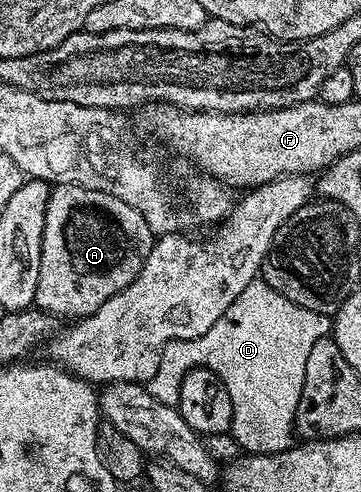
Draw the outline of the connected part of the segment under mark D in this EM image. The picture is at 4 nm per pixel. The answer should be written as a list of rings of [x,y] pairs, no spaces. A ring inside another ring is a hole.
[[[256,279],[229,303],[225,315],[192,341],[171,341],[161,351],[157,372],[146,381],[153,399],[175,405],[177,383],[190,369],[200,367],[213,371],[223,380],[225,391],[233,403],[233,419],[229,430],[239,445],[251,447],[287,447],[295,433],[295,412],[301,403],[301,387],[305,383],[305,362],[317,339],[332,332],[332,318],[314,313],[273,291],[267,282]]]

